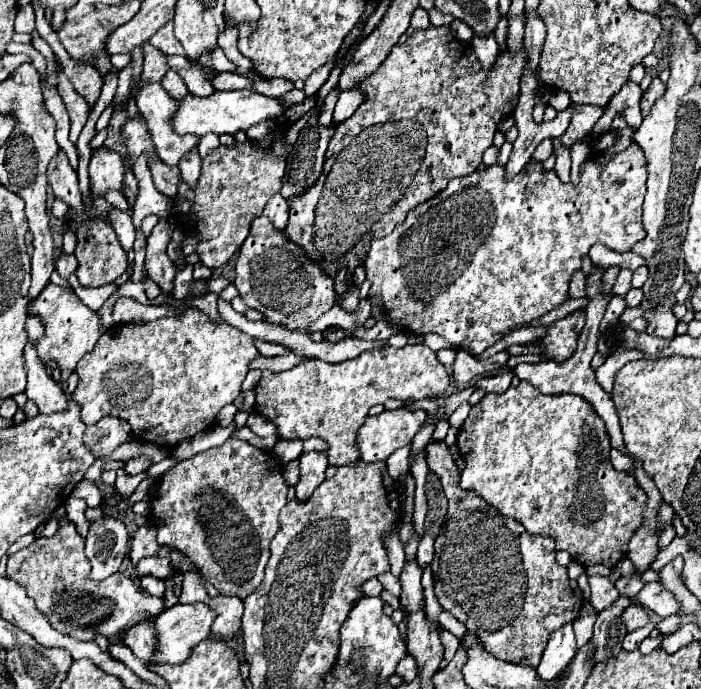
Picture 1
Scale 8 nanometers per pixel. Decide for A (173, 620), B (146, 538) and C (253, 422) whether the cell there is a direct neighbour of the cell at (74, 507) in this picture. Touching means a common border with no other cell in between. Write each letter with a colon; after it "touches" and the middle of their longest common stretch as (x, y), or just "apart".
A: apart
B: apart
C: apart

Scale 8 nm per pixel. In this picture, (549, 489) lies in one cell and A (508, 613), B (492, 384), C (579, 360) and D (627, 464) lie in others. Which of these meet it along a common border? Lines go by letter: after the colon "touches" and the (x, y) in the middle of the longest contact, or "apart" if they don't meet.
A: touches (504, 515)
B: touches (499, 393)
C: touches (577, 396)
D: touches (619, 469)

